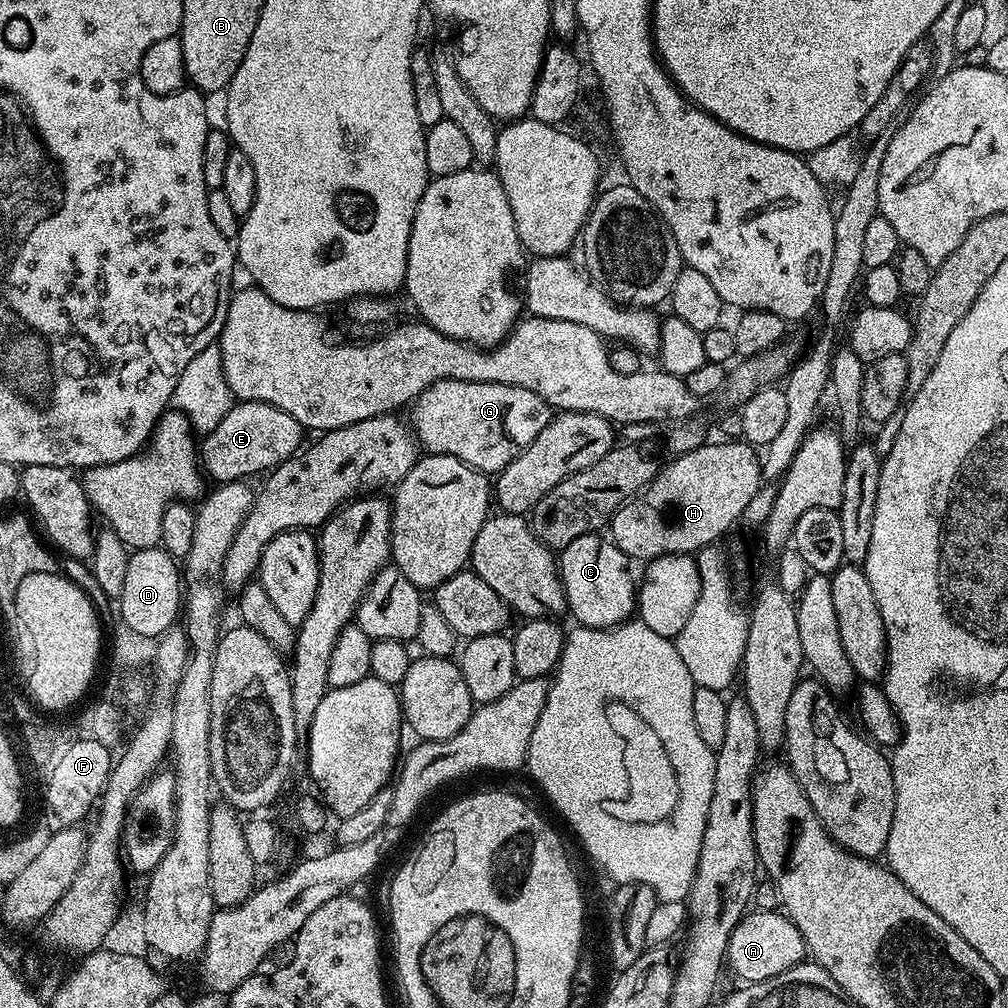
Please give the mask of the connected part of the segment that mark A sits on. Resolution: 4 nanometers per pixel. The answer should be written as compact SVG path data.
M752 910L740 919L730 934L726 964L729 969L732 967L733 974L740 982L756 984L759 980L774 978L774 974L782 974L782 970L790 970L795 964L801 963L805 956L802 934L783 911Z

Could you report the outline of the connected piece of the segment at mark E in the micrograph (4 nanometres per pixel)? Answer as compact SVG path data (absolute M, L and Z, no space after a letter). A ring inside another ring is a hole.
M242 400L233 403L230 414L226 414L226 418L222 418L222 422L203 437L198 455L203 471L209 477L212 475L213 481L244 480L259 472L267 474L295 456L305 443L304 436L306 429L290 418L286 410L278 410L278 406L270 406L266 402Z

